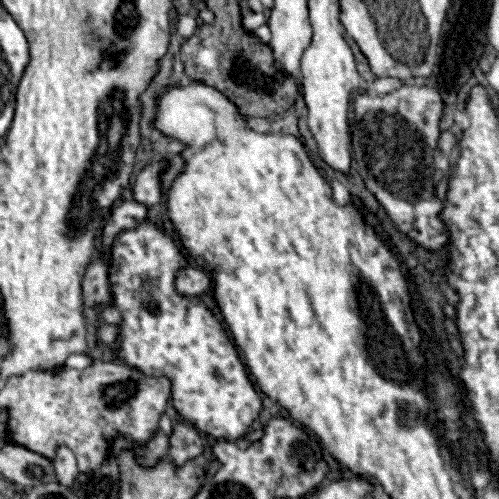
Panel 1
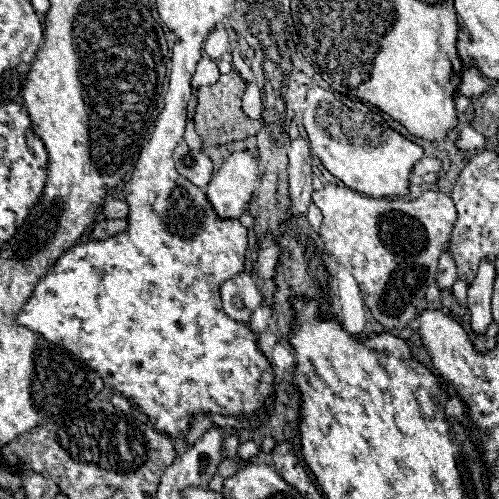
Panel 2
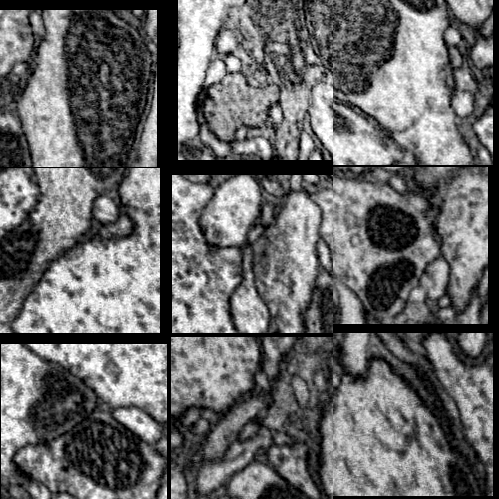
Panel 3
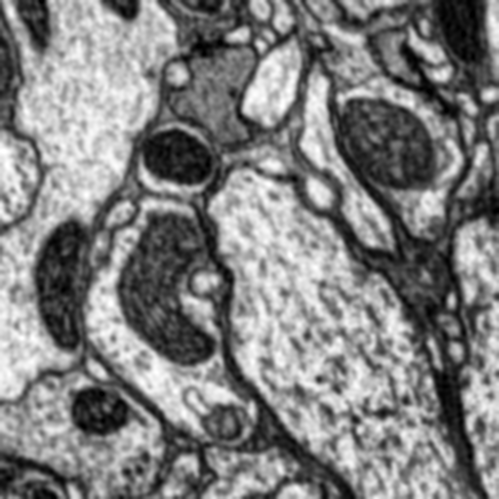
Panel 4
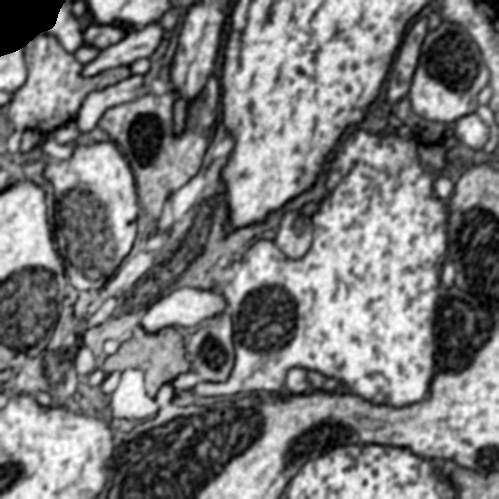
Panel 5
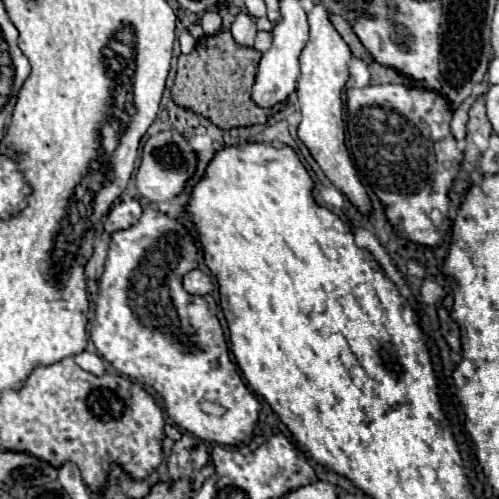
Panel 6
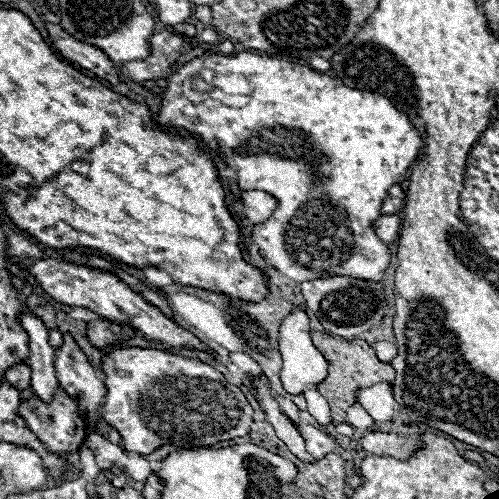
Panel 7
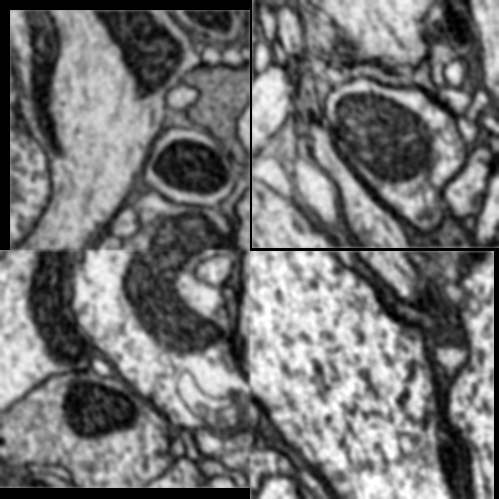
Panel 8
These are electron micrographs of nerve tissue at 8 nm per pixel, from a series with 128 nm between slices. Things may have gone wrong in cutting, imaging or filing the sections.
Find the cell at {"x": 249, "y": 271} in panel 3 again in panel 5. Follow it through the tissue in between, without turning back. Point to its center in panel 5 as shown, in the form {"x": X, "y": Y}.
{"x": 294, "y": 237}

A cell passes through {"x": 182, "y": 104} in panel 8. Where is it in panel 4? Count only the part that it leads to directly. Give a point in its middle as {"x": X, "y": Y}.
{"x": 177, "y": 75}

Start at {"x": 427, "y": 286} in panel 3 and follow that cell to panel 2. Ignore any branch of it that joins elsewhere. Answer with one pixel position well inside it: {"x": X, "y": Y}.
{"x": 447, "y": 277}

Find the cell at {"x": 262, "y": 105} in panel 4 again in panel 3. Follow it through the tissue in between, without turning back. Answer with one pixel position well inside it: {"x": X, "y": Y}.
{"x": 228, "y": 217}

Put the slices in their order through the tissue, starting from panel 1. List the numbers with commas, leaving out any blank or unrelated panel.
1, 6, 4, 8, 7, 5, 2, 3

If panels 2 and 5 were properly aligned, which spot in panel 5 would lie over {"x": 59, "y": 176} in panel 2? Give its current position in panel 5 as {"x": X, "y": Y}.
{"x": 304, "y": 446}

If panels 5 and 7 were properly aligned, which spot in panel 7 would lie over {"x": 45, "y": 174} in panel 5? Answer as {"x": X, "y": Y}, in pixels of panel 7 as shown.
{"x": 136, "y": 436}

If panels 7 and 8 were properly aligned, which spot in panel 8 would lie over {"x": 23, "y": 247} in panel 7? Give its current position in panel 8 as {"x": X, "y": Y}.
{"x": 447, "y": 350}

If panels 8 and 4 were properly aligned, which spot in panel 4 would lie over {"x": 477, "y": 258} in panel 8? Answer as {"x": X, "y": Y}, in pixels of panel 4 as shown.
{"x": 483, "y": 257}

